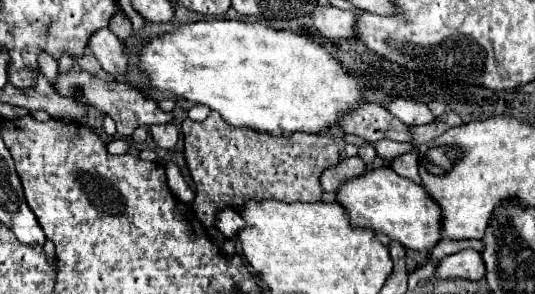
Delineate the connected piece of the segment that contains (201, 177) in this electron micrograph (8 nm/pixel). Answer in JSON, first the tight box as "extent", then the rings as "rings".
{"extent":[182,111,340,229],"rings":[[[212,111],[208,119],[196,123],[186,119],[182,123],[184,157],[190,177],[196,185],[194,213],[208,229],[214,227],[216,211],[224,207],[238,207],[246,201],[320,201],[320,173],[340,161],[338,145],[328,135],[292,133],[288,137],[272,137],[252,129],[228,125],[220,113]]]}

